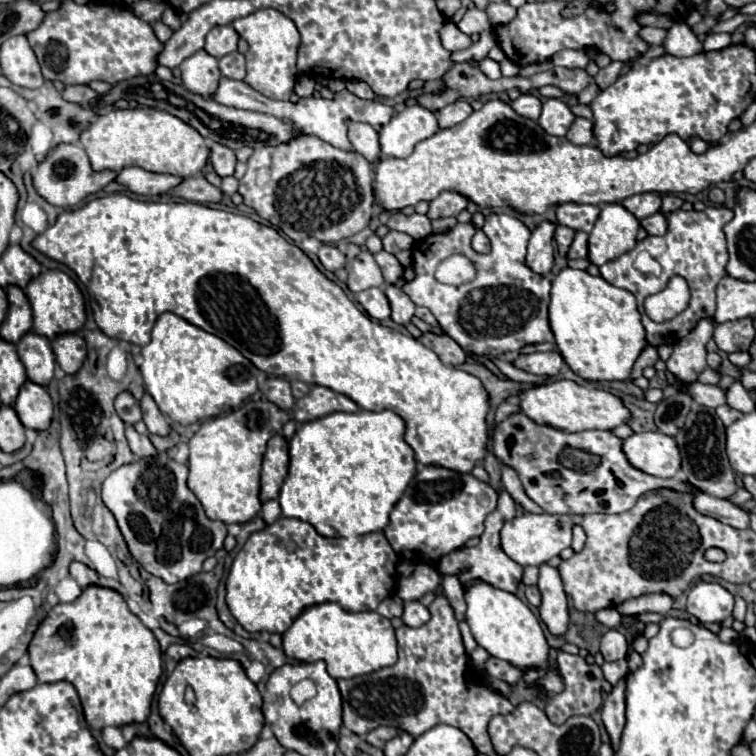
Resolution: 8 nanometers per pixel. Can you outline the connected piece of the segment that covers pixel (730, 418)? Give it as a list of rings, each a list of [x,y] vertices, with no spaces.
[[[727,404],[719,406],[719,408],[717,408],[717,414],[719,414],[719,418],[723,420],[723,424],[725,424],[725,426],[731,426],[735,420],[739,420],[739,418],[743,416],[739,410],[733,410],[733,408],[731,408],[731,406],[727,406]]]

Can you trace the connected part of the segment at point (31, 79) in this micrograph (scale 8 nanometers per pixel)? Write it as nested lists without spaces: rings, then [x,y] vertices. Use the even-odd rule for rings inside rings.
[[[15,36],[3,42],[1,68],[3,68],[3,76],[7,76],[17,86],[41,88],[45,84],[41,66],[25,36]]]

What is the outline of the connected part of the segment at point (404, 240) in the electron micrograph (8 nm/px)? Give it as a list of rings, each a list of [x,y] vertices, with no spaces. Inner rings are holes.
[[[389,232],[385,238],[383,238],[383,248],[389,252],[389,254],[397,254],[399,250],[407,250],[413,246],[413,238],[403,234],[403,232]]]

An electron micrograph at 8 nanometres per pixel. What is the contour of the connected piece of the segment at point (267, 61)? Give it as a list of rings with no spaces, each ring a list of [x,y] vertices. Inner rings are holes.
[[[275,8],[257,10],[245,18],[237,18],[233,22],[237,34],[247,40],[249,52],[247,58],[247,76],[245,82],[261,92],[263,96],[275,100],[289,100],[293,92],[293,84],[297,80],[297,48],[299,48],[299,30],[291,18],[281,14]]]

